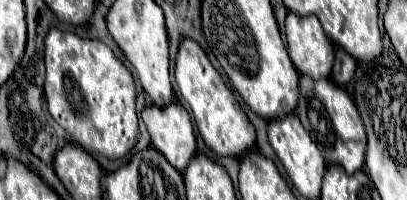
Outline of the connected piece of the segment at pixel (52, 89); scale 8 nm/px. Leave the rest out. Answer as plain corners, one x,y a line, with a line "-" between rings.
51,27
45,37
45,101
51,117
79,143
87,153
101,153
107,159
125,157
139,139
135,113
135,81
129,69
113,55
113,51
97,39
81,39
75,33

